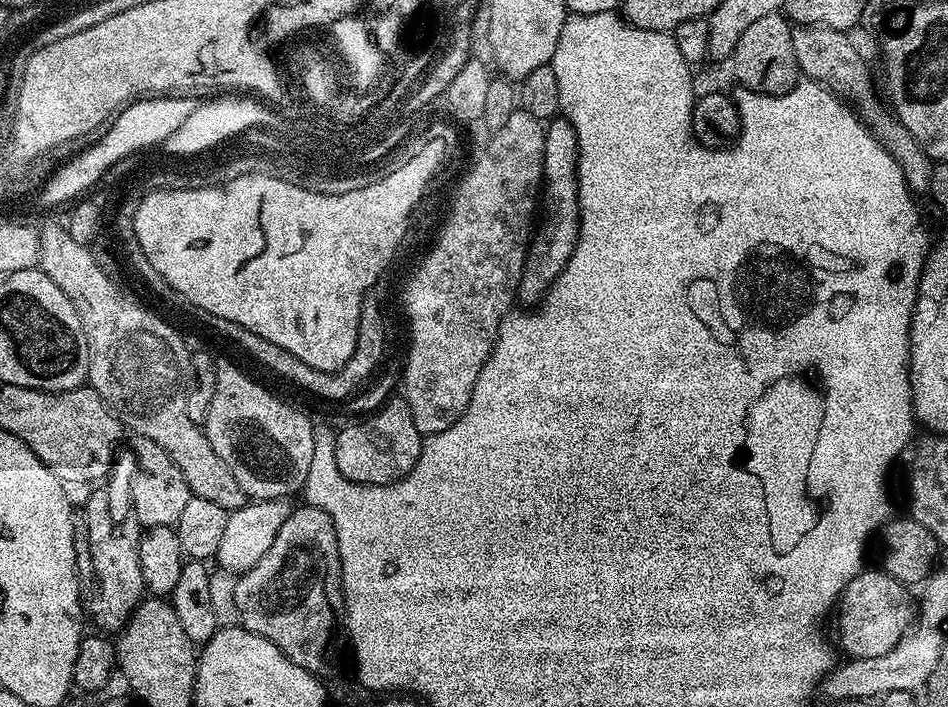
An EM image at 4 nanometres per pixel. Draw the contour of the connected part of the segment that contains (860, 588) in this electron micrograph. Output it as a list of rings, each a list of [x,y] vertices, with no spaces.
[[[865,570],[859,572],[851,582],[844,588],[835,609],[836,616],[836,636],[840,639],[840,648],[854,660],[865,660],[866,658],[882,658],[882,654],[890,654],[898,642],[907,636],[914,627],[914,621],[918,615],[918,604],[910,593],[909,585],[898,582],[889,572],[877,570]]]

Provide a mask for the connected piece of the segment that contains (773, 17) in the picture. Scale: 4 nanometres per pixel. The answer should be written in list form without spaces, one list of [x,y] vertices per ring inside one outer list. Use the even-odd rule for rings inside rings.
[[[780,12],[766,14],[758,22],[750,22],[750,27],[742,32],[742,38],[734,46],[730,57],[736,84],[767,96],[781,96],[791,90],[802,78],[798,58],[794,58],[793,25]]]

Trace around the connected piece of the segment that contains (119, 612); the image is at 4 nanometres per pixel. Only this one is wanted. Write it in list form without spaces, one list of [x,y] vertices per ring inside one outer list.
[[[92,492],[84,504],[82,527],[88,531],[90,558],[94,562],[96,594],[87,601],[86,612],[92,615],[97,629],[116,634],[132,617],[132,611],[145,599],[146,589],[142,578],[142,566],[138,562],[140,536],[132,532],[119,532],[112,516],[107,512],[108,496],[104,492]]]

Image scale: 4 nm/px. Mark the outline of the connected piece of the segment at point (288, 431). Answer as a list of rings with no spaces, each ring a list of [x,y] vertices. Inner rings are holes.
[[[222,358],[216,360],[216,385],[214,402],[210,402],[210,414],[203,430],[208,435],[214,454],[226,462],[230,474],[238,478],[245,497],[252,500],[283,500],[299,493],[310,471],[310,458],[314,454],[313,421],[304,412],[299,412],[292,404],[279,400],[272,392],[267,392],[256,380],[251,380],[236,364]]]

